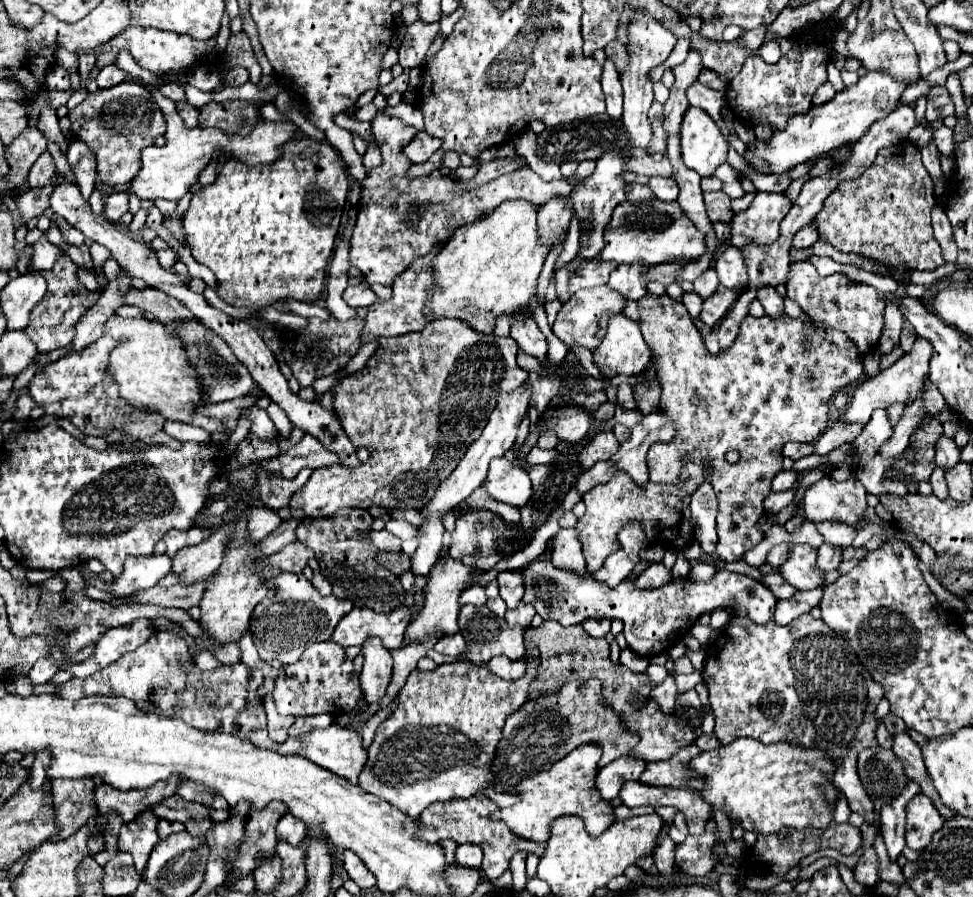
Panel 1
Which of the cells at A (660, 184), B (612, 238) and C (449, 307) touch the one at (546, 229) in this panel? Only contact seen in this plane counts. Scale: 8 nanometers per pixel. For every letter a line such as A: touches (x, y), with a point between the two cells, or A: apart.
A: apart
B: apart
C: touches (538, 230)

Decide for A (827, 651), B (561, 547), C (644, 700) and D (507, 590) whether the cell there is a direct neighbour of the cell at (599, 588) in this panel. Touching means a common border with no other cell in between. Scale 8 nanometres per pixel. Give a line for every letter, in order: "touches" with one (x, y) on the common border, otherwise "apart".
A: touches (752, 619)
B: touches (564, 569)
C: touches (560, 623)
D: touches (524, 584)

